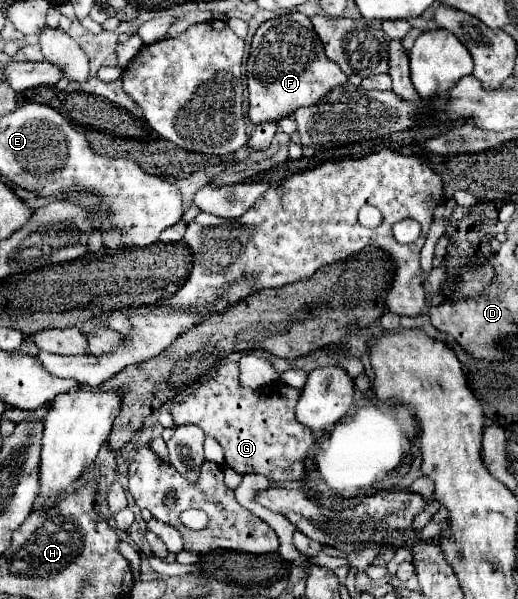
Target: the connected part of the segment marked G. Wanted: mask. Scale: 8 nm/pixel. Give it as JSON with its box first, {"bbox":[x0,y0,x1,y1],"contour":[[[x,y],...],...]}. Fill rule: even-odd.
{"bbox":[162,363,314,481],"contour":[[[228,363],[218,369],[218,377],[200,385],[194,393],[170,407],[174,417],[172,428],[164,429],[162,439],[172,438],[174,429],[184,423],[192,423],[214,437],[226,453],[226,465],[234,471],[262,473],[270,481],[300,481],[304,477],[304,459],[314,443],[310,429],[304,429],[294,417],[294,405],[300,397],[298,389],[292,389],[280,381],[260,389],[244,389],[238,383],[238,363]]]}

